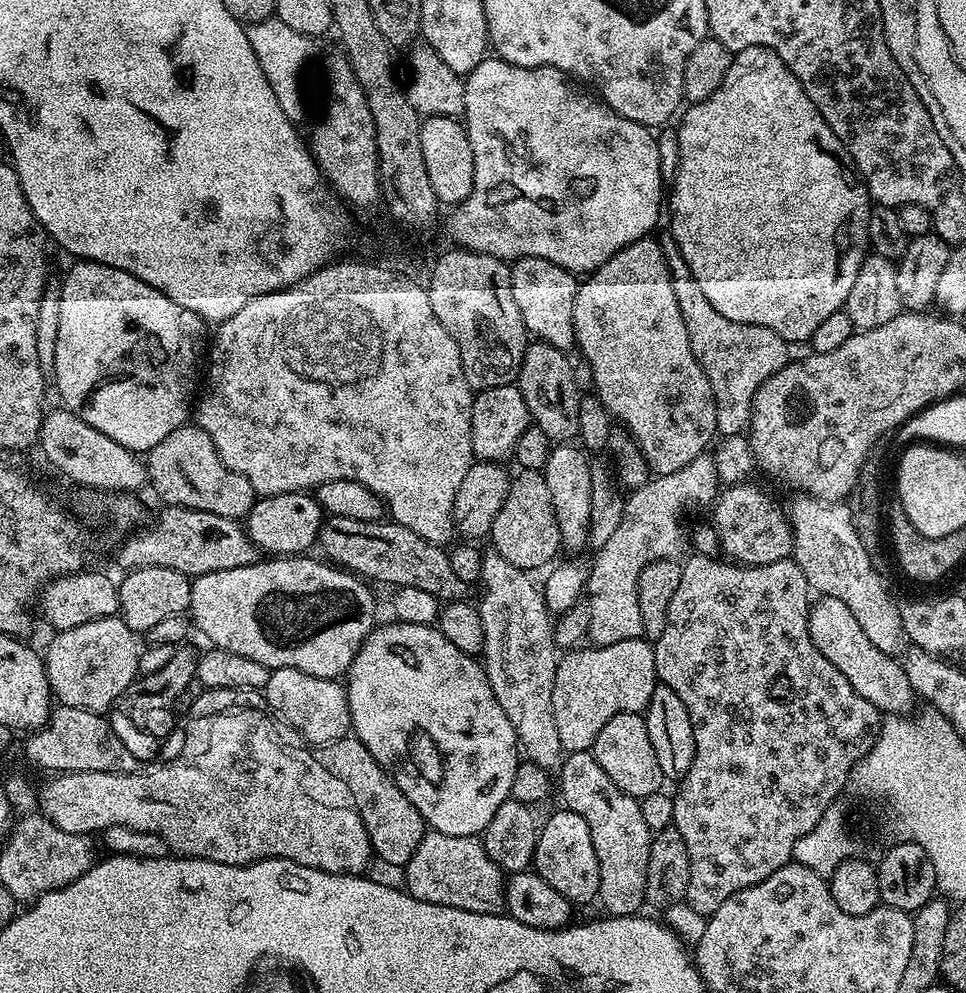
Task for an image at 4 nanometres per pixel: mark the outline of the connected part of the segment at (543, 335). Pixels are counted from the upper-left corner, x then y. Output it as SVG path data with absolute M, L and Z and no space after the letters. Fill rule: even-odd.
M533 256L520 257L511 265L511 270L514 302L518 302L518 310L522 310L524 327L537 341L555 348L571 349L576 343L574 302L577 277L562 266L554 266L554 262L546 262L546 258Z

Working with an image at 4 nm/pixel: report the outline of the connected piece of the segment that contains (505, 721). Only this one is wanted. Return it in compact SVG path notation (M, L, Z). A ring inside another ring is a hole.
M381 623L373 628L371 634L364 639L364 644L352 660L351 666L348 667L346 687L348 705L352 714L351 731L356 739L366 746L366 750L370 750L370 754L380 763L385 772L392 777L393 782L402 790L402 794L406 794L406 798L414 802L418 814L422 814L425 825L431 831L451 836L476 836L483 833L490 818L494 818L494 810L498 810L498 806L502 806L502 802L511 797L514 770L518 763L516 731L514 726L510 726L510 718L506 718L506 710L498 706L498 698L494 698L494 690L490 690L490 682L484 672L483 663L476 656L468 656L462 650L458 650L458 646L451 644L450 638L442 635L439 627L391 623Z

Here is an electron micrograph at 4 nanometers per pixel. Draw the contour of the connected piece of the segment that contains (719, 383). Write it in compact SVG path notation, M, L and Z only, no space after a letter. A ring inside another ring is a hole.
M665 247L664 257L668 259L668 269L672 272L674 294L678 294L678 306L690 334L692 352L700 359L716 399L717 433L721 437L739 436L749 427L752 403L762 382L766 382L773 372L782 370L790 362L790 345L766 326L734 322L718 314L718 310L710 306L710 298L702 294L702 286L698 286L692 271L675 247Z

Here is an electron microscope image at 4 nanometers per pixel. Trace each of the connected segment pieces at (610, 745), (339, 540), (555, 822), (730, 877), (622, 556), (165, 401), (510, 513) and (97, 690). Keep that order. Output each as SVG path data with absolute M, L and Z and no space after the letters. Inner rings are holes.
M626 711L614 714L614 718L610 718L610 722L602 726L602 730L598 730L598 738L592 743L590 751L598 766L602 766L602 770L610 774L610 782L614 782L614 786L618 786L618 790L626 794L643 798L665 787L666 777L662 774L662 766L658 766L658 754L654 754L654 745L650 742L650 730L646 730L646 722L641 713Z
M328 516L320 525L318 548L325 552L323 555L333 565L369 581L377 580L380 584L392 584L396 588L415 586L417 590L427 590L434 594L441 602L465 599L466 586L462 578L454 575L448 552L441 545L414 534L414 530L401 524L384 523L383 519L359 520Z
M559 810L548 821L543 821L536 837L536 855L534 857L534 870L558 894L562 894L567 900L572 901L573 905L580 906L587 900L595 901L600 890L600 879L598 878L598 858L594 854L594 842L590 838L590 826L586 826L586 818L567 810Z
M692 554L688 561L683 561L682 579L678 581L678 590L674 590L674 598L670 598L666 626L660 637L654 641L656 679L674 690L674 694L678 694L682 702L686 702L686 710L690 714L694 730L694 758L690 762L690 770L679 781L680 789L672 796L672 827L678 830L678 834L682 834L682 842L686 842L686 854L690 854L690 886L686 897L688 907L703 914L716 912L718 906L726 902L726 898L770 878L770 874L789 864L794 842L810 834L810 830L818 826L826 810L833 807L835 800L832 799L843 790L844 783L849 783L852 769L871 750L882 723L880 709L854 690L846 674L842 674L842 670L838 670L838 666L834 666L834 662L830 662L830 658L826 658L810 638L810 589L806 574L802 574L795 560L789 558L769 564L745 566L739 562L720 559L716 556Z
M705 454L682 466L682 470L674 470L674 474L653 475L640 488L631 489L624 502L621 522L606 544L595 553L596 561L591 562L588 569L586 603L590 610L590 626L587 639L593 645L639 640L644 636L642 610L638 604L638 578L650 562L679 557L679 552L684 548L684 524L680 519L683 518L684 512L690 511L691 508L704 508L707 504L709 507L718 495L716 484L718 485L718 477L715 459Z
M93 260L73 264L76 265L62 277L60 285L61 310L57 352L54 354L56 388L64 399L63 407L131 452L147 453L148 449L158 446L166 434L189 423L198 392L196 371L199 368L201 371L202 353L206 348L206 321L178 306L178 302L170 302L166 294L154 290L126 270Z
M526 468L517 473L512 476L512 485L506 494L506 502L502 502L502 510L498 510L498 518L494 518L490 541L491 547L506 558L510 566L533 570L543 564L551 565L555 556L561 555L558 518L554 514L554 502L550 502L550 486L546 486L543 471Z
M119 615L82 622L82 626L65 628L55 635L42 659L52 695L61 705L107 713L141 675L141 637Z

